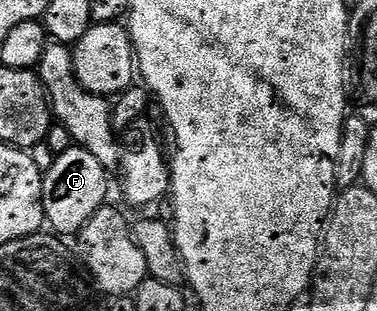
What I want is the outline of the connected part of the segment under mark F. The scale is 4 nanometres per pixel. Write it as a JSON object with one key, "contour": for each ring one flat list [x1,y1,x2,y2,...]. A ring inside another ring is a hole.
{"contour":[[79,147,67,149,53,161,56,162,44,173,44,216,58,232,76,235,99,209,105,208,110,173,88,149]]}

